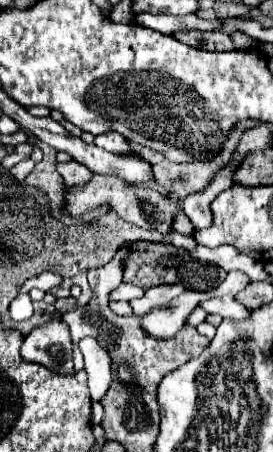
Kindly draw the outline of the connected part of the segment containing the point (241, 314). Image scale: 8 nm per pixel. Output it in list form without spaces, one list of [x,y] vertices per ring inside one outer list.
[[[224,295],[224,297],[212,297],[212,299],[206,299],[204,303],[200,303],[200,307],[208,313],[216,313],[220,317],[228,317],[232,321],[242,321],[248,313],[246,313],[246,307],[236,303],[232,297]]]

